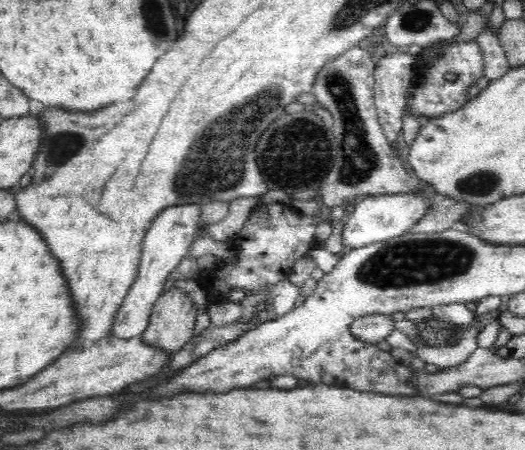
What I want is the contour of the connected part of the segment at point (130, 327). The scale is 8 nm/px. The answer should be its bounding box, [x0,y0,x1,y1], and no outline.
[111,205,200,340]

